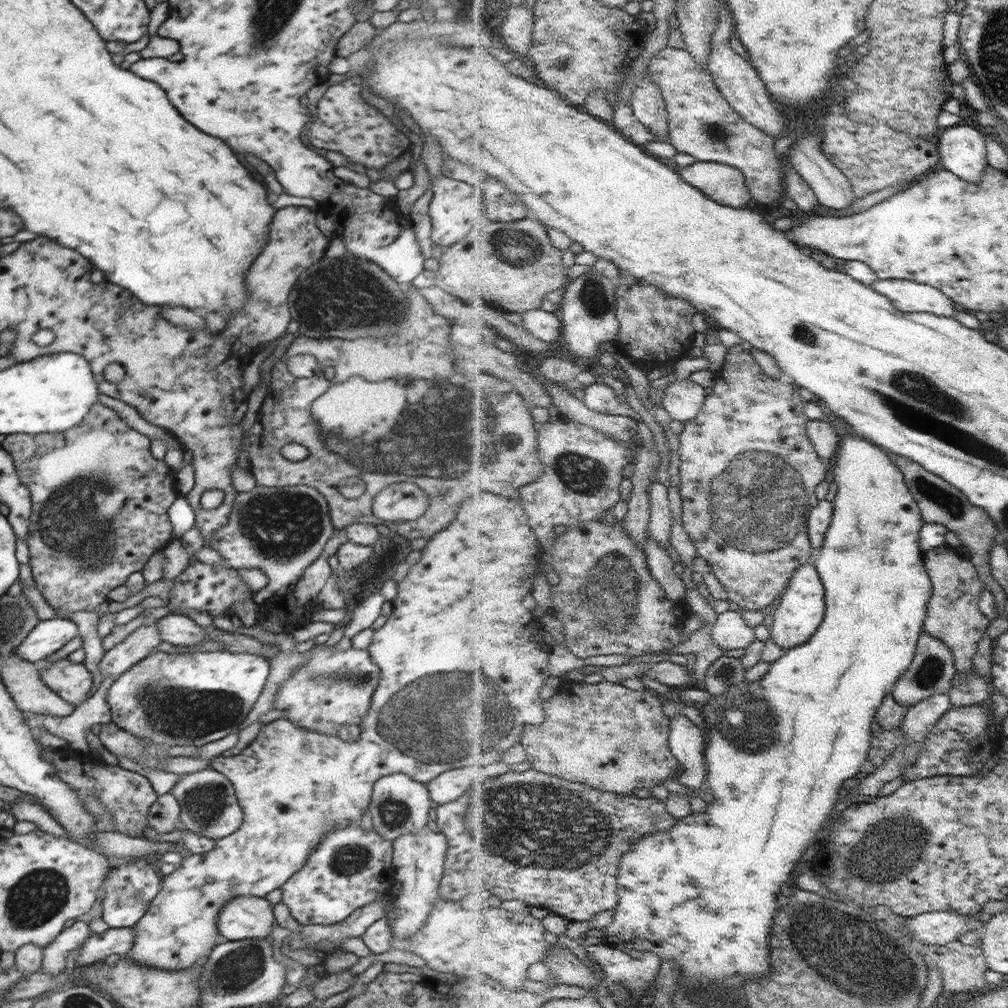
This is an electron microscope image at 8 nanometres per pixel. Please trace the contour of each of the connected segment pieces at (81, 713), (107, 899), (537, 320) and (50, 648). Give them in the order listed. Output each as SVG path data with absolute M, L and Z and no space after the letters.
M111 676L105 678L94 695L80 703L70 716L58 718L46 714L25 713L26 725L35 732L44 727L50 734L65 740L69 744L70 752L90 756L88 731L96 724L104 725L112 722L107 692L115 680L116 678Z
M116 857L106 858L111 861L111 871L102 886L104 892L102 918L112 928L133 927L144 916L161 889L162 876L152 867L153 857L119 861Z
M543 309L530 310L524 314L524 327L537 338L554 344L563 336L563 319L561 313L552 313Z
M64 616L42 620L30 634L15 648L15 653L24 660L38 664L46 656L60 650L64 644L79 634L77 624Z

